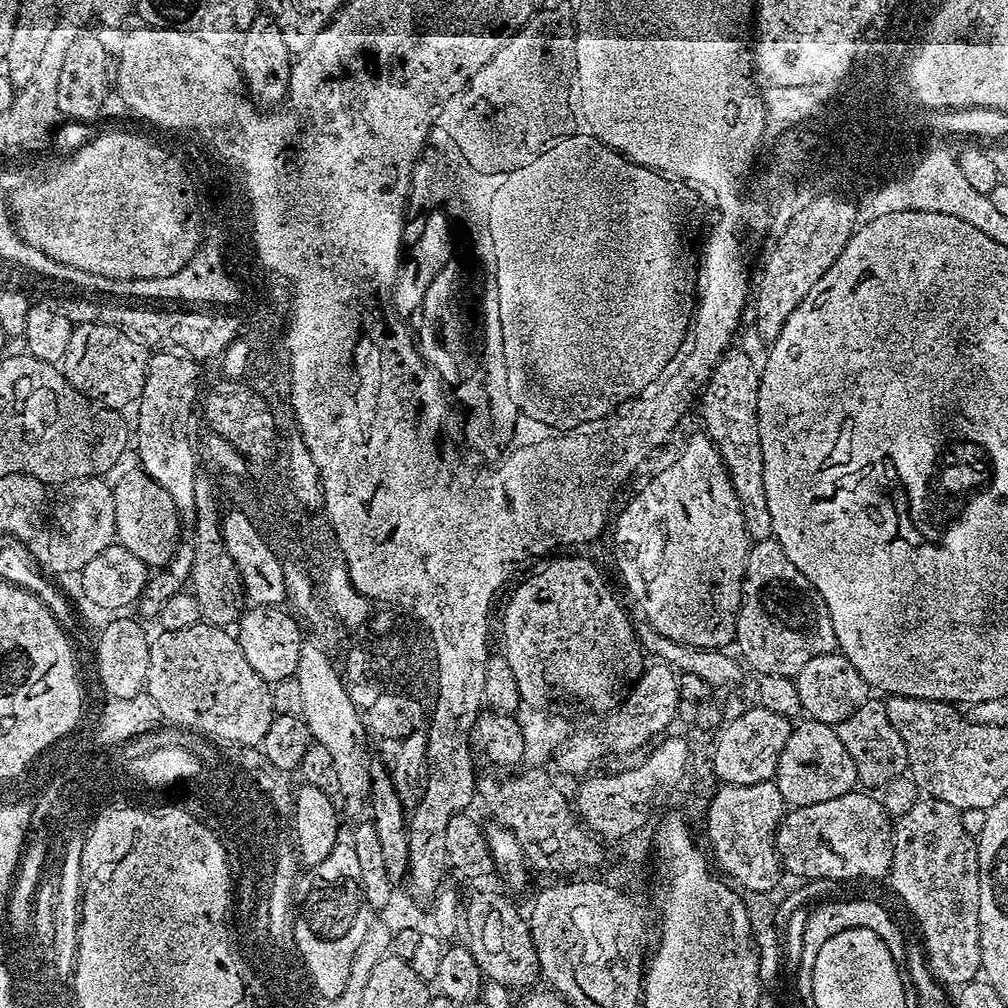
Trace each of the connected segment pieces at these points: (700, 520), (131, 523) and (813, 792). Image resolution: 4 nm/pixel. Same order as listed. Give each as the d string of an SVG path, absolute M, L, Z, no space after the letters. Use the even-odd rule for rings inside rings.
M706 434L699 435L690 437L685 442L680 457L672 465L667 465L663 469L664 480L660 480L660 484L664 484L664 496L668 496L668 516L664 516L664 528L668 528L668 540L664 540L664 552L660 552L660 560L656 560L656 568L652 568L652 572L644 572L644 576L640 576L640 572L628 572L628 577L625 578L623 583L640 599L639 611L652 623L654 630L658 630L658 634L666 634L666 638L674 638L674 642L686 642L690 646L724 650L736 639L736 615L740 609L742 582L744 581L744 571L748 561L750 541L746 530L746 522L742 518L742 506L738 502L738 494L734 494L734 486L730 482L730 474L726 470L724 459L720 457L720 452L714 446L711 438Z
M135 471L115 481L112 489L116 540L126 546L130 554L142 558L149 569L159 570L171 562L176 552L182 535L180 516L174 510L174 502L170 502L170 494L166 494L166 490L162 490L162 486L158 486L158 482L154 482L144 471Z
M807 718L799 723L793 727L790 738L786 738L786 746L782 746L782 758L778 758L774 777L785 805L792 808L814 806L853 791L858 784L854 762L850 754L846 754L846 746L842 746L842 738L838 738L835 727Z

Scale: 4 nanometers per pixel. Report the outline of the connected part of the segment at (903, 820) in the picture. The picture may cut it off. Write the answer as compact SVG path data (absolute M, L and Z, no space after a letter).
M924 796L918 802L914 802L914 806L910 806L910 810L906 810L906 814L895 817L894 831L892 833L892 866L887 872L887 879L892 879L892 888L900 895L900 900L906 907L912 911L911 919L919 928L924 953L928 959L928 968L933 976L944 986L963 986L971 980L977 979L981 975L982 969L982 946L980 945L980 919L978 918L978 886L980 879L978 878L978 850L976 849L976 840L970 834L966 834L966 830L962 827L962 818L960 817L961 809L950 806L950 802L942 802L936 800L932 796Z

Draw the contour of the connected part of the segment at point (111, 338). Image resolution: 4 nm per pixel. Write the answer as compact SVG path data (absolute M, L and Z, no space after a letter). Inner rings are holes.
M86 323L73 327L60 369L67 383L93 403L119 411L139 401L149 355L145 345L124 329L109 324Z

